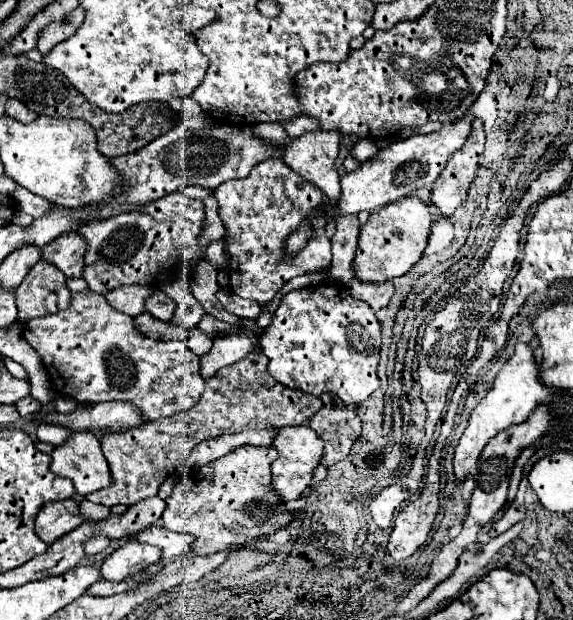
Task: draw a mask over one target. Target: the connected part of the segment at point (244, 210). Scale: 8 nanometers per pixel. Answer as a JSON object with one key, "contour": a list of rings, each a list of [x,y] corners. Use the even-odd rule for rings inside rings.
{"contour":[[[281,157],[259,163],[259,167],[255,167],[245,179],[235,179],[219,185],[215,189],[215,197],[219,201],[221,219],[227,227],[227,275],[229,289],[235,295],[251,299],[259,303],[261,309],[265,309],[289,279],[329,269],[331,237],[327,233],[323,193],[313,183],[305,181],[293,169],[289,169]],[[305,221],[311,225],[313,237],[299,253],[287,257],[287,253],[283,253],[285,241]]]}

